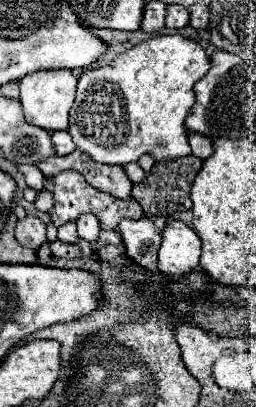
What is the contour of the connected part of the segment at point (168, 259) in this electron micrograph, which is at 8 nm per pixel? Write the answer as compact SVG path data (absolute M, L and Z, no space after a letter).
M170 217L162 231L158 269L166 275L182 275L198 267L200 237L184 221Z

